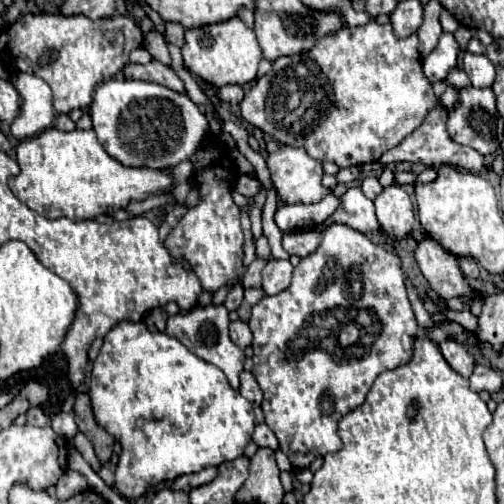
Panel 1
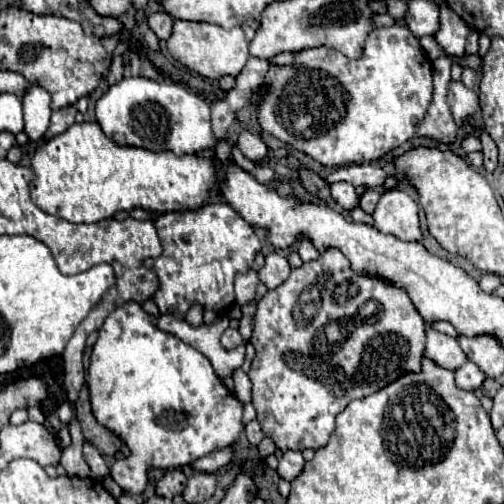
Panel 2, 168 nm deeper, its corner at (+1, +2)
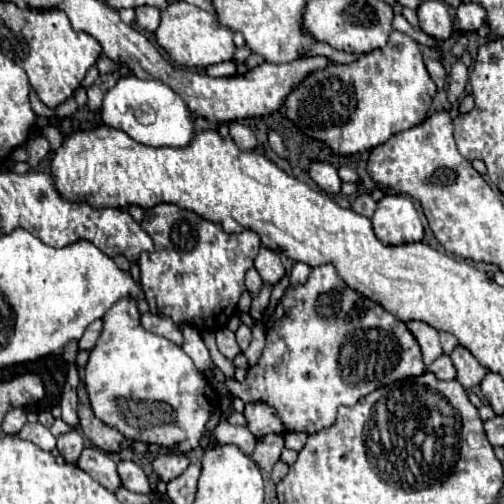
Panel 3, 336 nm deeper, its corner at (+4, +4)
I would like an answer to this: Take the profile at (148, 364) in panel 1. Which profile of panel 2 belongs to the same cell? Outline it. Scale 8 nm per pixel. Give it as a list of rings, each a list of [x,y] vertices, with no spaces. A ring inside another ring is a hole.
[[[127,301],[105,319],[99,329],[99,339],[93,347],[91,365],[86,373],[92,413],[101,425],[113,431],[129,449],[131,455],[118,459],[111,467],[111,477],[125,493],[137,495],[147,487],[147,471],[161,467],[165,471],[191,465],[213,449],[233,445],[243,429],[243,403],[227,391],[223,381],[213,373],[207,357],[185,345],[181,339],[159,331],[139,303]]]

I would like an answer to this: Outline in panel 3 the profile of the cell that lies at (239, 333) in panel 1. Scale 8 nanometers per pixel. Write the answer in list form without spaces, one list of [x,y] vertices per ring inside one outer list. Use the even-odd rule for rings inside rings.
[[[220,329],[216,331],[216,343],[218,343],[218,349],[220,353],[226,357],[226,359],[234,359],[238,353],[240,353],[240,347],[234,339],[234,333],[230,329]]]

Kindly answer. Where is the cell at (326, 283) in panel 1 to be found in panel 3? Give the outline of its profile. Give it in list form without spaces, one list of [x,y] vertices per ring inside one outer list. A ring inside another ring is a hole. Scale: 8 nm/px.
[[[332,263],[314,267],[306,283],[288,287],[274,307],[266,323],[266,347],[256,365],[248,369],[246,379],[239,383],[234,379],[214,381],[214,389],[224,395],[232,393],[244,403],[270,403],[276,415],[282,419],[288,433],[318,433],[334,425],[338,405],[354,405],[364,395],[378,387],[390,385],[406,377],[418,377],[426,371],[422,363],[422,351],[414,335],[410,335],[404,321],[386,311],[380,303],[366,295],[346,287]]]

